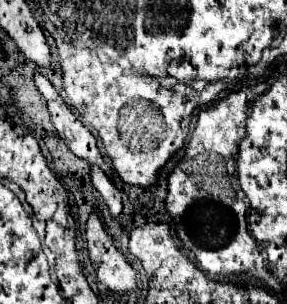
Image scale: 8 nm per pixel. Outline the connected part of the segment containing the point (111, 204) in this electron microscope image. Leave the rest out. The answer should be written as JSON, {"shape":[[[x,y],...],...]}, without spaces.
{"shape":[[[91,167],[91,181],[95,185],[95,189],[99,191],[99,195],[103,197],[103,201],[109,207],[111,217],[119,217],[123,211],[123,201],[121,201],[121,191],[107,179],[107,175],[99,169],[99,167]]]}

